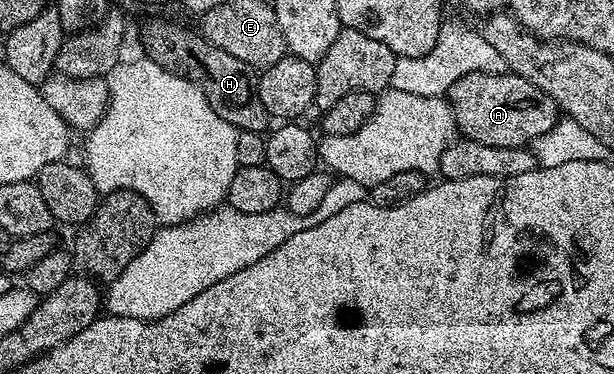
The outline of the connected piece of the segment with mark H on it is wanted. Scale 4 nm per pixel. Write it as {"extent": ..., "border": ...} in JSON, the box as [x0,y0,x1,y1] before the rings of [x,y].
{"extent":[144,21,270,133],"border":[[[172,21],[146,22],[144,49],[148,52],[145,53],[147,60],[195,83],[206,95],[210,107],[214,107],[218,116],[226,119],[226,123],[230,123],[236,130],[264,133],[269,128],[270,114],[258,95],[257,70],[242,63],[242,59],[234,59],[234,55],[222,51],[222,47],[214,47],[214,43],[205,39],[203,33],[192,29],[175,25]]]}

